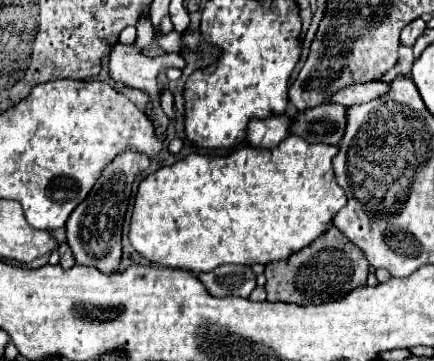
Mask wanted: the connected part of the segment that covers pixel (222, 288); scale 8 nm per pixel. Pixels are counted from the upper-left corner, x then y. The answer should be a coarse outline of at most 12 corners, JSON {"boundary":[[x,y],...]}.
{"boundary":[[227,264],[199,274],[217,298],[247,298],[257,286],[251,266]]}

